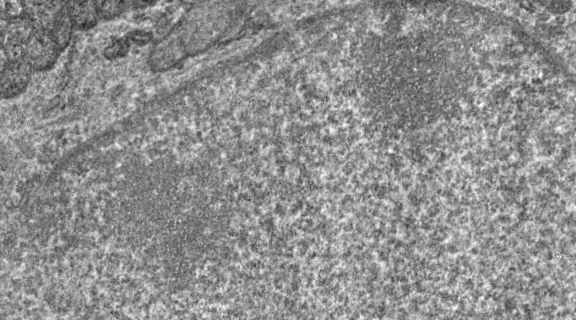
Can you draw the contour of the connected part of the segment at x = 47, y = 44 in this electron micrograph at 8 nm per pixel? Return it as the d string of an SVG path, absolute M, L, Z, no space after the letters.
M34 31L24 44L24 59L33 69L45 69L55 62L58 51L51 33Z

